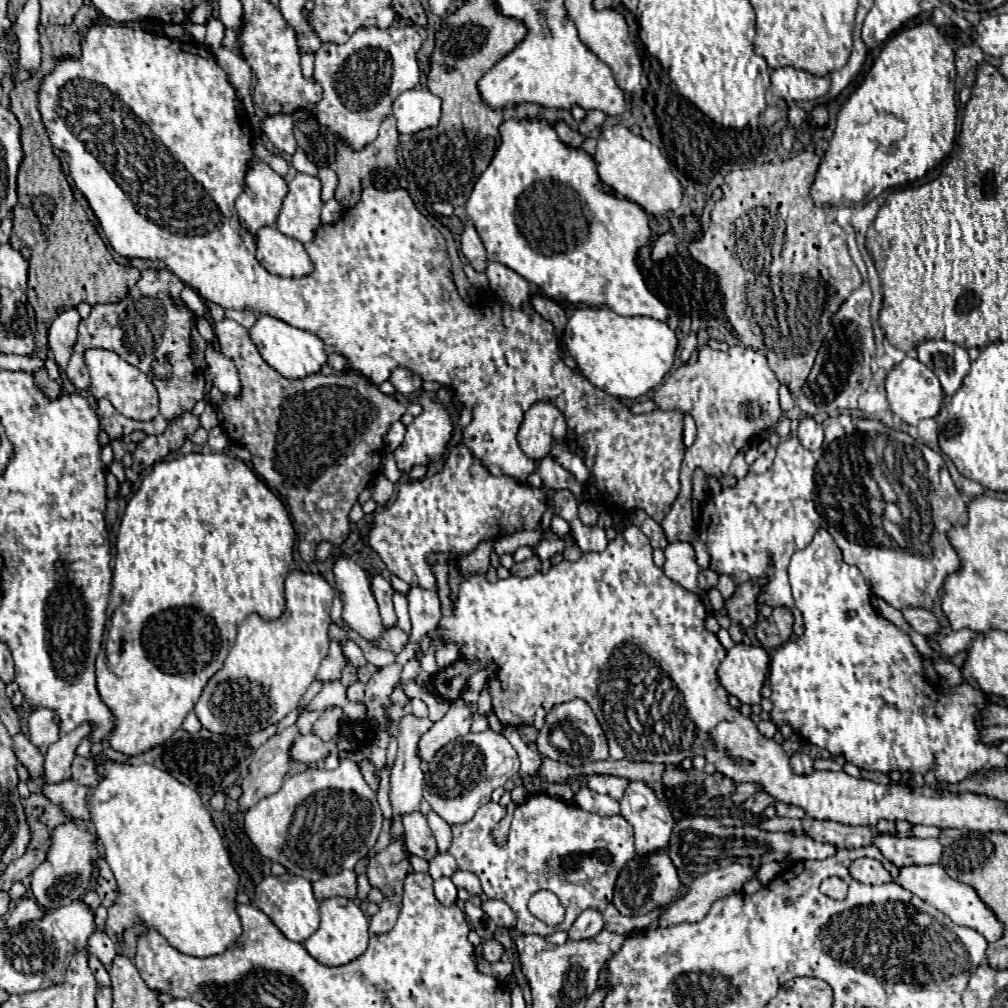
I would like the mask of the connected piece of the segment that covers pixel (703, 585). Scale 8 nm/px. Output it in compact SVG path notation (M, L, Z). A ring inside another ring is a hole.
M705 569L699 573L699 589L703 591L709 591L711 587L717 585L717 573L711 571L711 569Z

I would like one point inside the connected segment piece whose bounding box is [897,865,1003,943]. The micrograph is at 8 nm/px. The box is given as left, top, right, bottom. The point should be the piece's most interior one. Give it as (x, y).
(960, 902)

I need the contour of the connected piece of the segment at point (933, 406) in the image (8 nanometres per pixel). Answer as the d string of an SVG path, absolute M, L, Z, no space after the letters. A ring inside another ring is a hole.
M905 357L901 363L897 363L887 373L885 387L887 387L887 399L891 405L891 411L897 417L901 417L907 425L917 425L921 419L935 417L939 413L939 407L943 401L941 383L935 377L935 373L915 357Z

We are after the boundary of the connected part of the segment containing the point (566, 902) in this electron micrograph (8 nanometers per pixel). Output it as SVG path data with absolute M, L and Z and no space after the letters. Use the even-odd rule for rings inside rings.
M547 793L527 795L525 803L515 807L509 837L503 845L493 841L495 825L507 815L507 809L499 803L483 805L469 823L453 825L453 843L449 853L457 859L461 871L471 871L479 877L483 893L489 899L505 901L519 915L519 933L551 935L555 931L569 931L573 921L585 909L605 911L613 897L613 885L627 863L635 857L633 847L633 827L621 817L599 817L581 809L579 805L569 805L561 799L549 797ZM545 863L565 881L577 885L575 893L557 893L563 907L565 919L557 927L549 927L527 909L529 897L539 889L545 889ZM539 877L543 879L539 883Z

